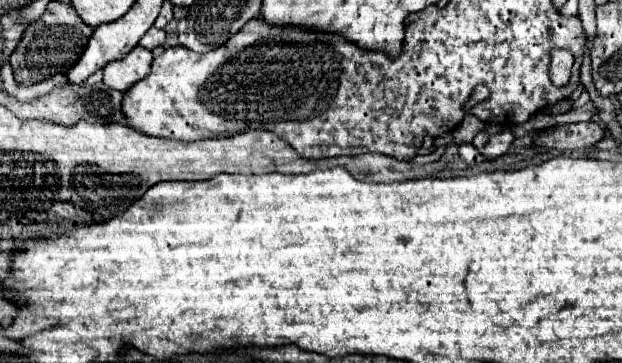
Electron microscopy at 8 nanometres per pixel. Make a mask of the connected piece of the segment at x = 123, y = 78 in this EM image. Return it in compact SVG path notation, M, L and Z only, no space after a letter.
M135 47L125 59L113 61L103 69L103 81L109 87L125 93L129 85L145 79L151 73L151 63L153 63L151 51Z

